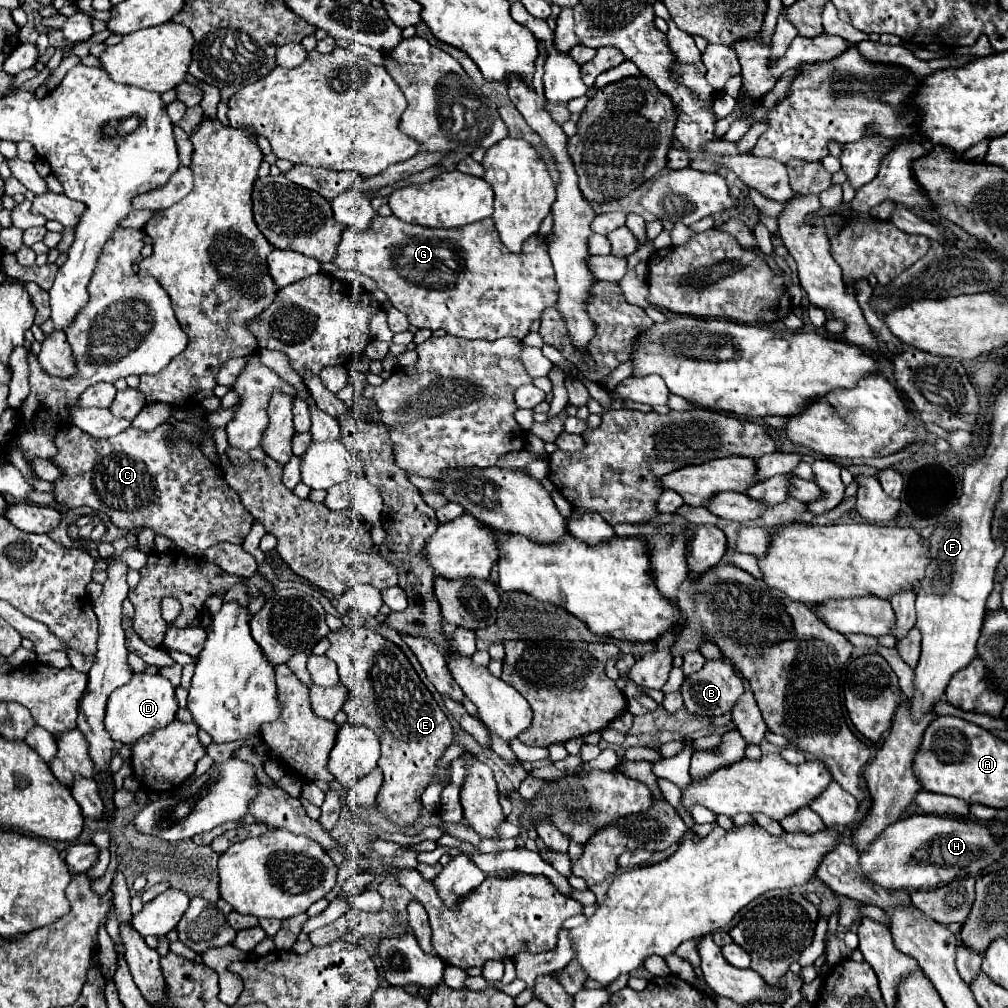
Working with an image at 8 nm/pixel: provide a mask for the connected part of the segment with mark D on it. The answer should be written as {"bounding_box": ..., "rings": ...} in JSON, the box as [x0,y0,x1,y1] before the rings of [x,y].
{"bounding_box":[105,673,179,745],"rings":[[[149,673],[133,675],[129,683],[125,683],[123,687],[115,689],[109,695],[105,729],[109,731],[113,741],[133,745],[143,735],[153,733],[153,731],[169,725],[171,719],[175,719],[177,709],[179,709],[179,705],[177,705],[177,699],[175,699],[175,687],[171,687],[165,677],[149,675]]]}

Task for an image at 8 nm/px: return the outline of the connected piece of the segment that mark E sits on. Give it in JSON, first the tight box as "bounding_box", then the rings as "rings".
{"bounding_box":[325,629,453,827],"rings":[[[369,629],[331,633],[327,639],[331,641],[331,647],[325,655],[337,663],[339,679],[349,689],[349,699],[343,707],[349,723],[369,727],[381,741],[379,769],[383,771],[383,785],[377,793],[377,809],[385,813],[391,823],[399,827],[411,827],[419,821],[419,815],[421,815],[419,797],[423,795],[427,785],[433,779],[451,777],[451,767],[439,769],[439,759],[443,757],[445,749],[453,741],[451,723],[447,715],[441,711],[441,707],[435,703],[431,693],[425,689],[415,669],[409,665],[407,657],[397,645],[393,645],[391,641],[383,639],[379,633],[369,631]]]}

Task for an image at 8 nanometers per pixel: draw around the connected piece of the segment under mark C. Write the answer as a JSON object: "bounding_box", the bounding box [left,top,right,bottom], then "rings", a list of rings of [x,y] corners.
{"bounding_box":[53,425,253,557],"rings":[[[159,425],[153,431],[139,431],[135,427],[129,427],[115,437],[93,439],[93,445],[89,445],[93,453],[85,453],[85,433],[73,435],[71,451],[71,429],[63,429],[63,433],[55,435],[55,447],[59,447],[59,453],[55,455],[53,465],[61,471],[61,475],[53,481],[55,501],[69,509],[81,505],[97,509],[109,515],[113,525],[119,529],[149,527],[157,535],[169,537],[183,553],[195,557],[201,557],[207,547],[213,547],[217,543],[241,545],[253,523],[251,513],[241,505],[239,495],[227,485],[227,481],[219,473],[219,467],[209,461],[203,451],[185,441],[179,441],[175,445],[165,443],[165,435],[169,433],[169,429],[169,425]]]}

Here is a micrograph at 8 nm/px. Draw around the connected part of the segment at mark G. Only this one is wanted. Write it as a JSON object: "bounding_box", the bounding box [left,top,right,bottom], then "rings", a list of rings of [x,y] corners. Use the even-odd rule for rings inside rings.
{"bounding_box":[335,215,559,341],"rings":[[[375,215],[369,229],[343,231],[335,265],[339,269],[355,269],[371,277],[377,287],[389,295],[393,307],[405,313],[409,323],[417,329],[445,329],[455,337],[485,341],[495,341],[499,337],[523,339],[529,333],[531,321],[539,319],[543,309],[555,305],[559,299],[555,271],[547,253],[547,237],[551,235],[529,237],[523,243],[523,253],[515,255],[503,247],[491,219],[465,225],[463,229],[427,229],[399,221],[395,215]]]}

